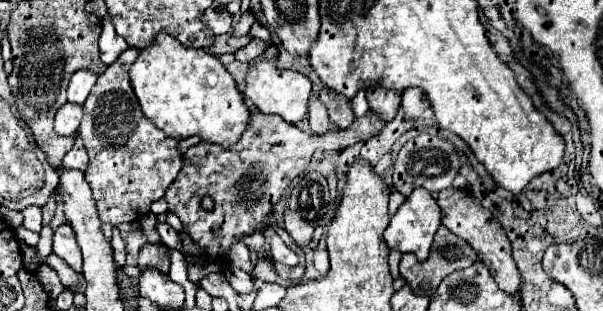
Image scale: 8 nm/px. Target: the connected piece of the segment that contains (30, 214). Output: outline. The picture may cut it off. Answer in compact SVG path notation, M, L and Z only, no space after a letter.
M29 206L29 208L23 210L23 216L25 216L23 226L25 226L27 230L39 234L41 228L43 228L43 224L41 224L41 208L37 208L37 206Z

